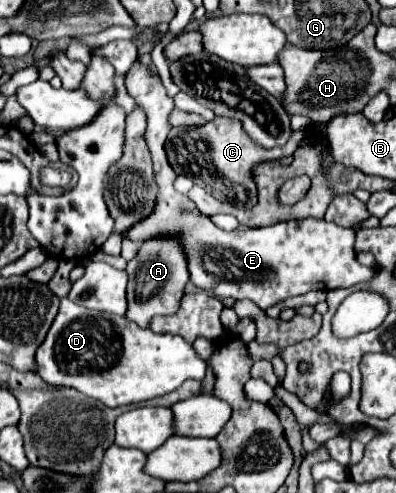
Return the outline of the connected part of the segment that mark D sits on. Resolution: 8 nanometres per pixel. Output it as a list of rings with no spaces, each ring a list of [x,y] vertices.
[[[68,298],[60,300],[58,316],[38,346],[34,364],[34,372],[46,384],[74,388],[110,408],[164,396],[186,378],[204,380],[208,368],[184,338],[154,334],[122,316],[82,308]]]

